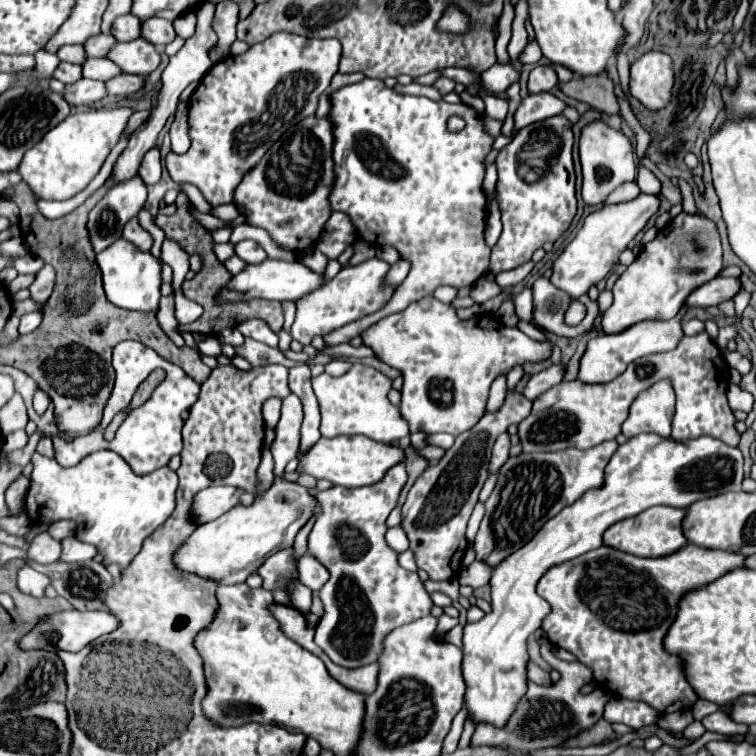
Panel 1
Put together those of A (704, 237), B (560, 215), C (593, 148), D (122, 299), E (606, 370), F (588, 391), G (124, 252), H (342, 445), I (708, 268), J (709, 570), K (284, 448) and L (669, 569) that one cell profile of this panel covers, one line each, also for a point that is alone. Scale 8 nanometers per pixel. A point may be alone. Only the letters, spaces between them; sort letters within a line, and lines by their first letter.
A I
B
C
D G
E
F
H
J L
K

